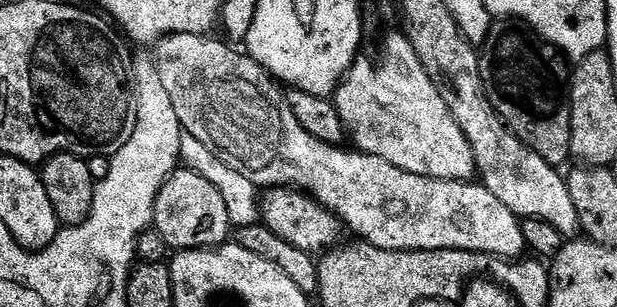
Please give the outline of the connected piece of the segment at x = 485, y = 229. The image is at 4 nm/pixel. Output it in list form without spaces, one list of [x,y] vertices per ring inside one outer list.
[[[165,35],[163,39],[153,44],[152,51],[154,51],[154,56],[152,56],[152,62],[156,70],[158,70],[160,85],[164,85],[164,90],[168,92],[168,97],[172,101],[172,109],[176,109],[176,117],[180,121],[183,132],[196,137],[196,141],[200,141],[211,153],[217,155],[219,161],[224,165],[228,165],[230,171],[240,173],[240,177],[248,177],[248,181],[258,189],[288,187],[295,191],[301,191],[303,195],[314,199],[320,206],[327,207],[349,230],[351,227],[358,234],[355,236],[359,240],[376,245],[380,249],[388,249],[389,251],[456,249],[457,251],[475,251],[481,255],[508,260],[521,259],[527,254],[522,224],[518,216],[512,213],[512,209],[508,209],[508,205],[500,205],[500,200],[494,194],[488,193],[488,189],[482,186],[481,182],[464,179],[420,177],[416,173],[408,173],[404,169],[396,169],[396,165],[388,165],[388,161],[384,161],[375,155],[365,155],[364,152],[357,149],[345,151],[345,146],[325,143],[316,137],[312,137],[312,133],[308,133],[300,126],[300,121],[296,121],[296,117],[292,117],[292,109],[286,103],[283,88],[275,82],[269,73],[258,62],[250,58],[249,54],[242,52],[241,55],[240,52],[233,51],[230,48],[233,46],[229,42],[223,41],[221,38],[219,38],[220,40],[214,38],[210,35]]]

